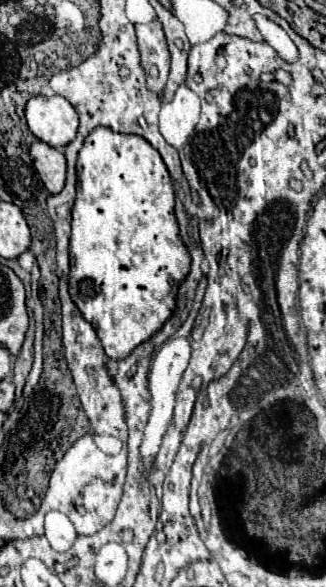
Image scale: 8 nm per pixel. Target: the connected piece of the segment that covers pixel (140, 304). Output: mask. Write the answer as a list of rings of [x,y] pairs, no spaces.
[[[95,127],[77,157],[77,199],[71,221],[69,293],[83,317],[95,325],[109,359],[125,359],[137,345],[153,337],[175,309],[177,289],[189,273],[189,251],[175,219],[175,193],[169,171],[153,145],[141,135]]]

